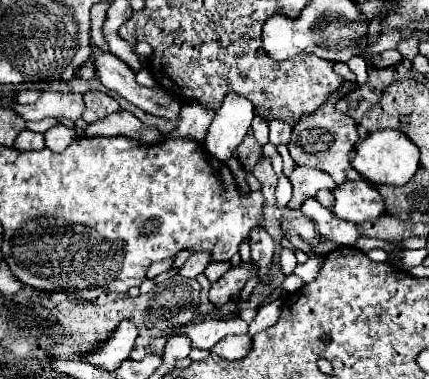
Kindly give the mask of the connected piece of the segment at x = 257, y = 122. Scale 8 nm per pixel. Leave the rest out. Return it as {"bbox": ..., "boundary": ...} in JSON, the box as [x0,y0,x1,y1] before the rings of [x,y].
{"bbox":[252,116,269,146],"boundary":[[[254,116],[252,120],[252,132],[254,132],[254,138],[264,146],[266,142],[269,142],[269,124],[266,120],[262,120],[260,116]]]}

